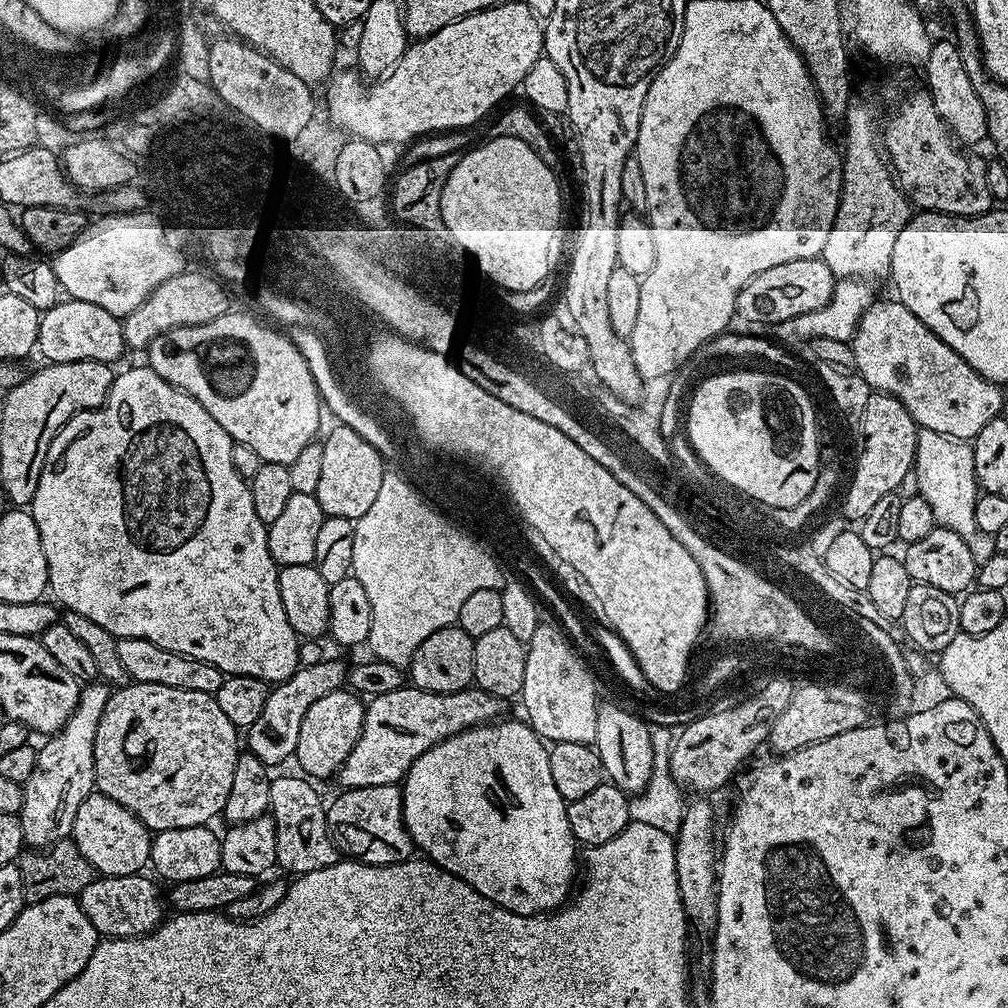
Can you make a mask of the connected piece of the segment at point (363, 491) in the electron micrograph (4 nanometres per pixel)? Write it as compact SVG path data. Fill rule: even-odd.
M341 423L334 426L327 434L322 447L319 445L319 441L312 441L310 446L306 446L305 450L298 454L295 462L289 465L290 484L293 492L315 495L325 515L346 518L355 522L370 510L370 505L374 502L379 487L382 486L386 465L382 462L383 455L370 446L359 434L356 434L352 428Z

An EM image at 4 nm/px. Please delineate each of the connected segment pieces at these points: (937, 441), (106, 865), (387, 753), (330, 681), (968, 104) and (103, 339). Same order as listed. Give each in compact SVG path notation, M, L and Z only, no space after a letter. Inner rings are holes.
M920 428L916 433L916 463L914 465L915 491L926 502L930 502L930 510L934 510L934 518L941 528L954 530L970 546L970 554L974 554L977 565L986 562L996 553L996 541L982 530L978 530L978 522L974 522L974 506L978 495L978 485L974 474L974 454L972 444L955 440L953 436L943 436L934 430Z
M93 791L92 795L78 806L78 814L74 814L74 826L71 839L76 841L78 850L86 854L86 862L95 868L101 876L135 876L149 867L152 854L153 833L126 806L114 802L114 798L106 798L101 792Z
M405 686L371 697L364 710L362 734L340 767L339 787L400 784L412 763L422 758L426 750L465 728L495 721L501 715L500 704L501 697L475 686L460 692L423 692L420 688Z
M331 658L308 662L297 668L288 680L275 685L268 693L266 706L262 706L262 714L258 714L258 718L254 718L252 725L246 729L247 751L269 766L280 764L283 760L291 761L296 755L298 730L302 730L306 710L310 710L318 698L326 698L326 694L339 692L345 687L348 667L347 663Z
M937 39L933 43L930 58L922 65L922 72L928 79L926 91L932 98L934 110L938 110L942 122L952 134L952 139L961 146L985 143L988 123L984 120L982 102L966 74L966 66L962 66L960 49L951 39Z
M68 298L42 313L36 346L49 364L83 360L112 364L126 352L124 325L114 314L102 310L102 306L94 306L94 302Z

